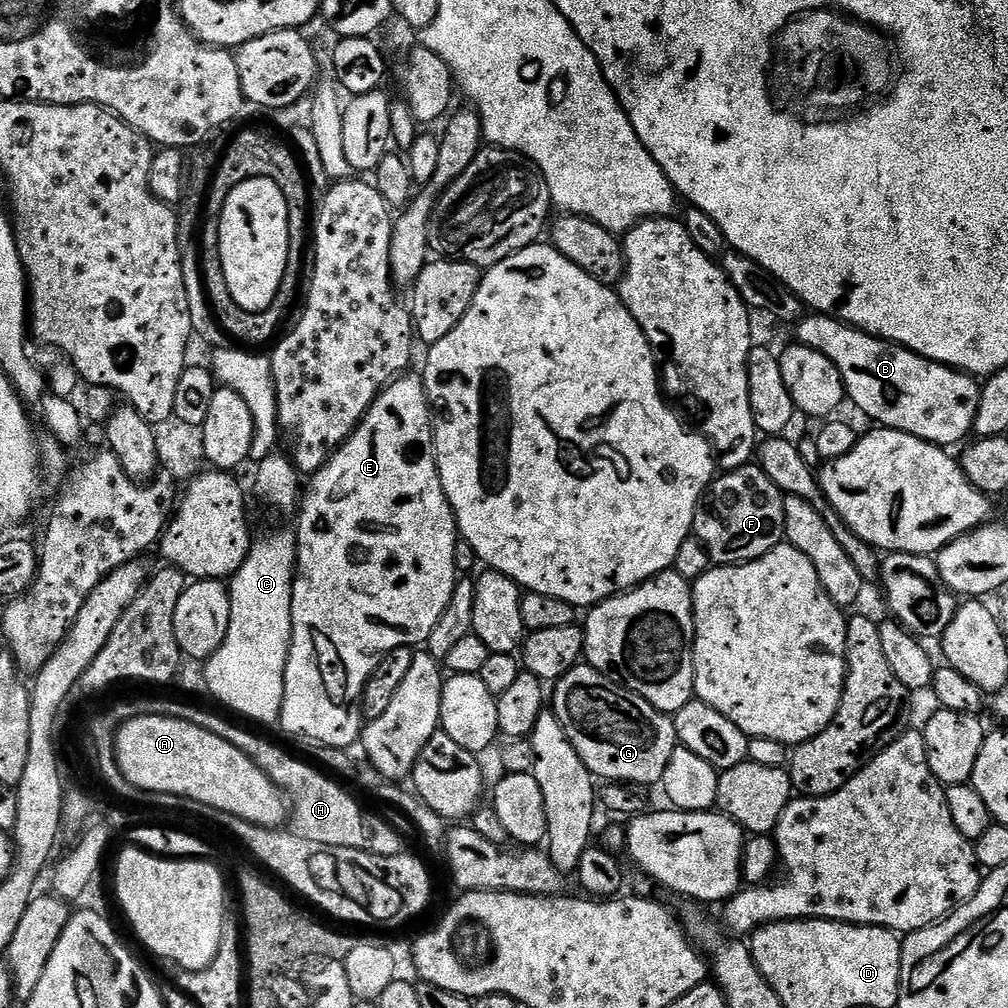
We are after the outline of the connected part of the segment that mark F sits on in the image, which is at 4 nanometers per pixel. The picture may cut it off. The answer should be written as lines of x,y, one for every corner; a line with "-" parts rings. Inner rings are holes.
759,466
734,468
717,475
708,486
708,491
696,508
695,535
700,535
704,548
708,551
711,563
716,566
746,564
750,560
759,560
770,549
784,540
784,498
780,491

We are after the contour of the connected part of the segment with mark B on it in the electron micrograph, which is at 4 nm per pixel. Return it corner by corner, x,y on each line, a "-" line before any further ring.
805,315
795,325
794,331
795,343
804,344
826,354
826,358
830,358
830,362
838,366
838,374
842,374
847,399
853,400
870,419
877,420
874,421
877,425
904,431
941,446
952,446
948,444
956,444
964,435
972,432
972,423
978,414
981,385
967,372
958,372
955,368
947,368
944,364
927,360
925,356
920,356
909,348
893,344
890,340
882,340
869,332
861,332
842,320
835,320
833,316

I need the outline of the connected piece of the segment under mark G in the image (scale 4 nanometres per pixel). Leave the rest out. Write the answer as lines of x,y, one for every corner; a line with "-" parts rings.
587,666
571,668
561,680
555,681
553,688
556,689
550,692
551,711
555,712
558,722
562,722
566,738
570,738
574,750
578,750
582,762
592,771
593,777
601,781
604,779
604,782
623,782
628,786
659,785
663,781
666,766
678,746
675,721
667,713
660,712
650,702
646,702
646,698
628,691
615,679

